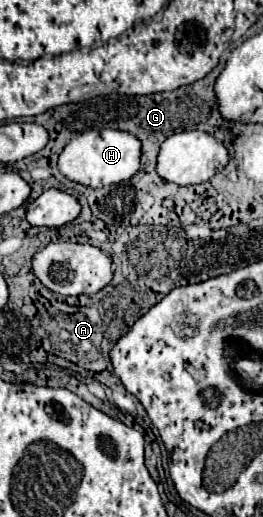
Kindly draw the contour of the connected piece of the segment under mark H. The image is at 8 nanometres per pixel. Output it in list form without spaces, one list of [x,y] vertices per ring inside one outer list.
[[[88,130],[76,138],[72,138],[66,148],[60,154],[58,168],[60,172],[80,184],[86,184],[90,188],[100,188],[108,184],[118,184],[124,180],[130,180],[138,168],[140,168],[140,156],[142,156],[142,144],[136,136],[122,130]]]

